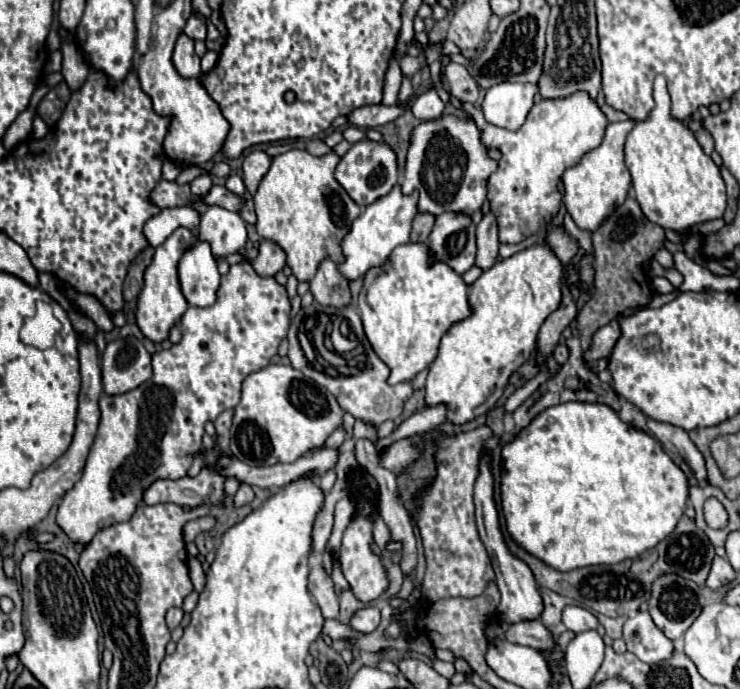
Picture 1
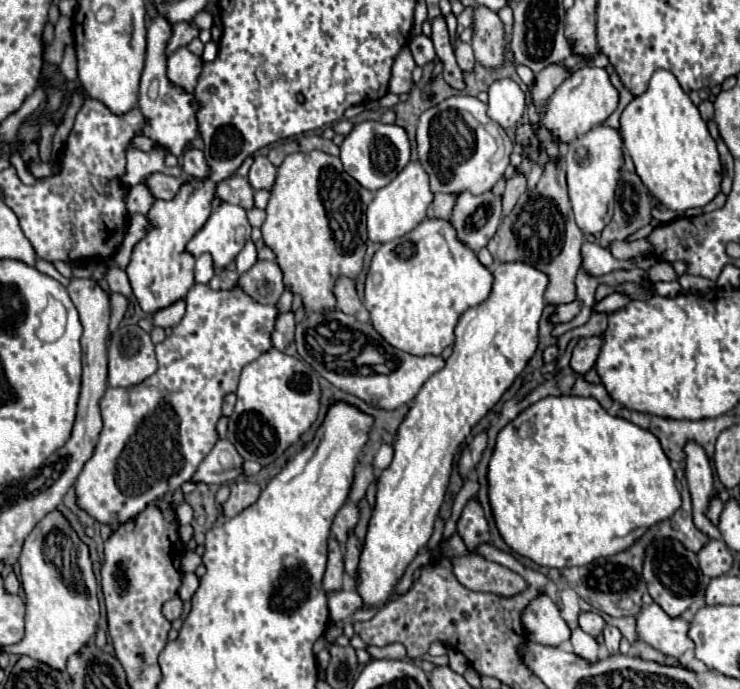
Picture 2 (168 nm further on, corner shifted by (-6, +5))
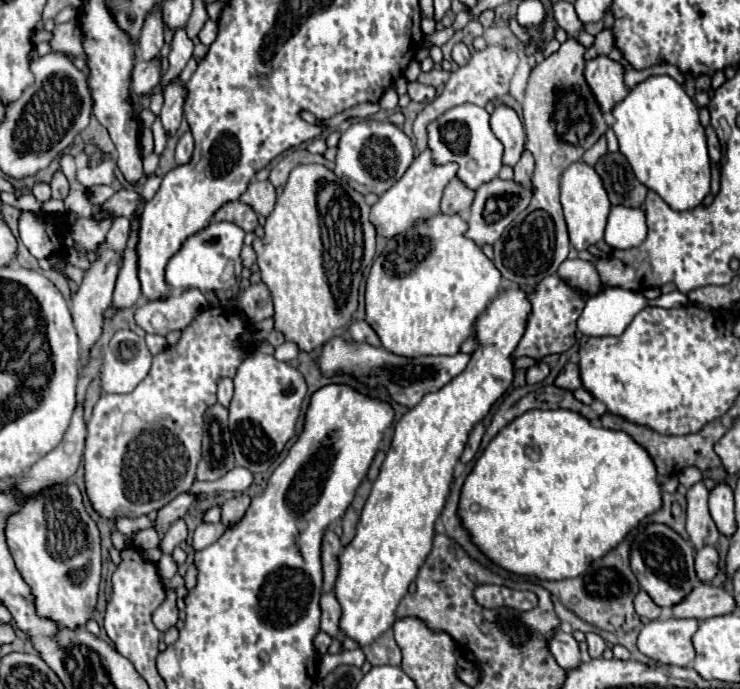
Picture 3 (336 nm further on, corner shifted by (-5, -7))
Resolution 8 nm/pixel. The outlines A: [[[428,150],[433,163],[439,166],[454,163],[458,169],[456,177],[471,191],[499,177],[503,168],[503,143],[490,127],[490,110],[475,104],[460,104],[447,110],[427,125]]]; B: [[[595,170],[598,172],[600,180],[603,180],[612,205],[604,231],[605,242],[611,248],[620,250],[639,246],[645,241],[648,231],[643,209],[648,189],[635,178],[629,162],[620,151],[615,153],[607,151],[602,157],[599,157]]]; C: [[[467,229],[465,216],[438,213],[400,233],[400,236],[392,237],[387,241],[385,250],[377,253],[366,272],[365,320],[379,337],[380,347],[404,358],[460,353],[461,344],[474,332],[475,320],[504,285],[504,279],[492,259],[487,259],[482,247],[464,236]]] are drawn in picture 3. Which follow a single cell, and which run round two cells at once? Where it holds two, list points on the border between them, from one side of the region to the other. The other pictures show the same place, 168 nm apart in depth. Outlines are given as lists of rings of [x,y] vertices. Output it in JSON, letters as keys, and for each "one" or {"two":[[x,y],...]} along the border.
{"A":"one","B":{"two":[[612,206],[624,205],[626,207],[642,208]]},"C":"one"}

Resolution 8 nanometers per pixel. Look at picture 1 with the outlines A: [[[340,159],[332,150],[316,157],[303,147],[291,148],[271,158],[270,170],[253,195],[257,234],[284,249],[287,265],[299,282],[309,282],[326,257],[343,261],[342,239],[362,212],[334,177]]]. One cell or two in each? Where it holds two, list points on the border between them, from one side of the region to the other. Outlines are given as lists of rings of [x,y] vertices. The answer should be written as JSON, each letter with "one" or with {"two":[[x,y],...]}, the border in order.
{"A":"one"}

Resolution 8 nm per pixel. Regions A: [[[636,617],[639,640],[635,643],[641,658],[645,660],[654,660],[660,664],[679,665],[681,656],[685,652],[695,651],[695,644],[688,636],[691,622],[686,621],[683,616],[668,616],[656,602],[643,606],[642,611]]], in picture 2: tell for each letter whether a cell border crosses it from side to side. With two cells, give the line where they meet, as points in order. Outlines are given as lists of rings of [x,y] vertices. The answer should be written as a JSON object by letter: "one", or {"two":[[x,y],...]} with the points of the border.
{"A":{"two":[[639,639],[658,650],[676,660]]}}

